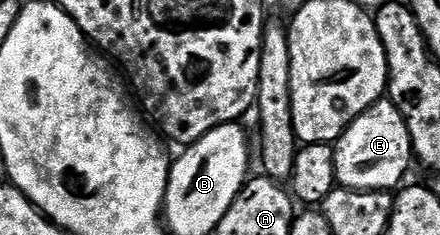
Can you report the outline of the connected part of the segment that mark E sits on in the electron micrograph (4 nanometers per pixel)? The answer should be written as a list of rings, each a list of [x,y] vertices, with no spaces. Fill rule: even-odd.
[[[388,99],[377,101],[350,124],[334,145],[336,182],[343,189],[394,191],[410,169],[412,146],[400,111]]]

